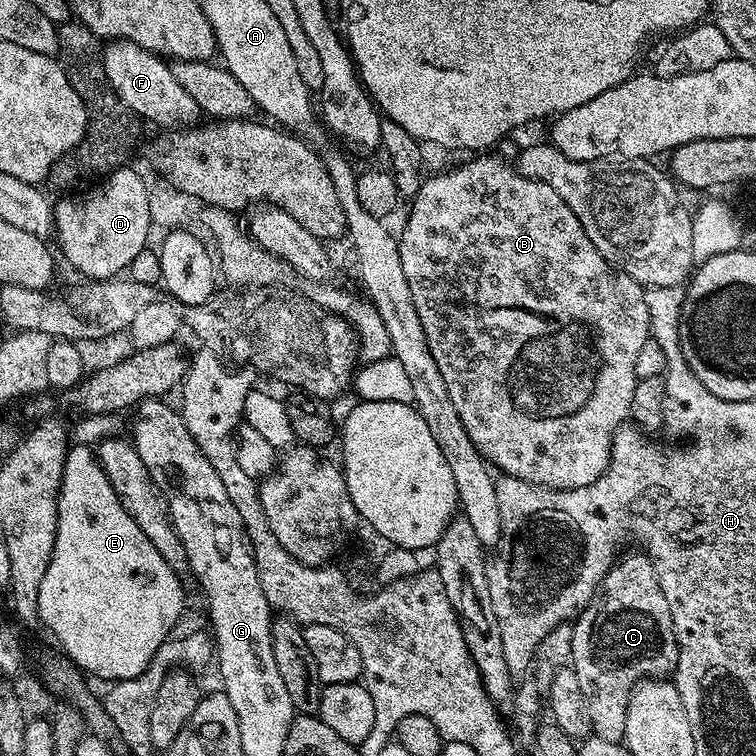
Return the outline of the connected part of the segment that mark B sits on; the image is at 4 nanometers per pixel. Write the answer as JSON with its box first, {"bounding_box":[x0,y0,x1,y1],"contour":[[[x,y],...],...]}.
{"bounding_box":[398,154,650,488],"contour":[[[492,154],[473,155],[476,157],[473,160],[466,161],[461,168],[452,168],[449,172],[440,172],[437,176],[432,177],[428,176],[423,181],[420,189],[417,190],[415,199],[411,201],[412,210],[402,234],[399,233],[398,236],[399,258],[402,262],[402,270],[406,276],[407,285],[410,288],[411,301],[414,302],[414,308],[416,314],[418,314],[426,344],[430,348],[430,354],[432,354],[432,358],[434,358],[434,362],[438,366],[438,372],[442,376],[442,382],[446,385],[446,392],[450,396],[454,410],[458,411],[458,416],[462,420],[462,426],[466,430],[470,442],[474,442],[474,446],[480,451],[480,455],[488,461],[489,465],[496,470],[501,468],[499,471],[505,476],[513,476],[543,488],[581,488],[582,486],[590,486],[590,482],[597,480],[608,469],[608,463],[612,460],[612,441],[615,440],[616,433],[621,431],[623,424],[620,423],[624,419],[627,421],[630,416],[631,400],[634,398],[637,383],[635,362],[638,354],[650,343],[650,314],[647,312],[646,298],[644,297],[646,288],[645,285],[640,284],[634,278],[630,278],[630,274],[617,271],[612,267],[610,261],[602,258],[602,254],[598,254],[594,242],[590,242],[586,230],[582,230],[582,222],[578,222],[578,218],[574,218],[574,210],[570,210],[570,206],[566,206],[566,202],[562,202],[562,198],[558,198],[558,194],[551,186],[546,186],[546,182],[526,178],[522,173],[516,171],[509,161],[507,164],[500,156],[488,155]]]}

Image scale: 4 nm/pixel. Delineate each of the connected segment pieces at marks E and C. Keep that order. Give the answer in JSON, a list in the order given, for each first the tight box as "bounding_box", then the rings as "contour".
[{"bounding_box":[38,443,184,682],"contour":[[[73,443],[68,448],[65,454],[65,466],[62,470],[60,492],[57,494],[56,500],[56,541],[53,546],[53,556],[50,558],[49,566],[46,567],[41,589],[38,590],[40,623],[45,629],[48,627],[52,631],[53,638],[60,643],[59,651],[81,673],[87,674],[89,677],[91,677],[90,675],[97,676],[100,680],[108,680],[107,682],[138,678],[138,674],[142,674],[142,670],[146,670],[146,666],[150,666],[154,654],[158,654],[160,647],[173,635],[172,627],[179,622],[180,615],[184,612],[184,588],[180,585],[181,577],[168,565],[166,558],[162,558],[162,554],[158,554],[158,550],[154,550],[154,542],[150,542],[150,538],[146,538],[146,534],[142,534],[142,530],[138,530],[138,522],[134,522],[134,518],[130,518],[130,514],[122,506],[118,494],[114,494],[102,466],[96,461],[95,451],[89,445]]]},{"bounding_box":[570,551,678,744],"contour":[[[643,551],[636,552],[633,556],[621,555],[611,570],[604,575],[599,591],[599,595],[584,605],[583,612],[575,617],[572,624],[570,667],[578,678],[578,686],[582,686],[582,694],[586,694],[588,727],[591,735],[606,738],[606,742],[619,744],[624,739],[629,693],[641,681],[668,678],[675,673],[678,642],[666,594],[662,594],[662,586],[658,582],[658,574],[652,565],[652,559]]]}]

